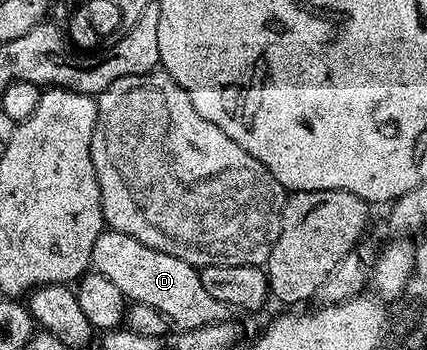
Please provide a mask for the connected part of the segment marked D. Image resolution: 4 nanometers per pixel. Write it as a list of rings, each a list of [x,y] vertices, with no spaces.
[[[112,229],[102,231],[95,241],[95,249],[91,249],[91,257],[92,270],[112,281],[126,300],[159,309],[174,328],[190,331],[226,318],[225,304],[215,301],[215,297],[203,289],[198,268],[187,261],[179,261],[179,257],[171,257],[171,253],[159,253],[159,249],[143,245],[135,241],[135,237],[127,237],[127,233]]]

